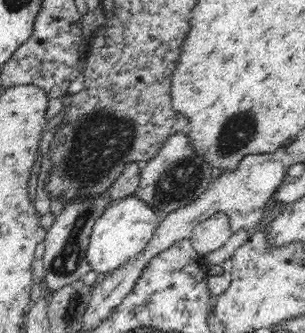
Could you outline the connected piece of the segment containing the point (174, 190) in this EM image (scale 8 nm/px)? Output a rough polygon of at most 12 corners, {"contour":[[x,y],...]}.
{"contour":[[189,133],[143,164],[135,196],[167,213],[197,199],[213,166]]}

